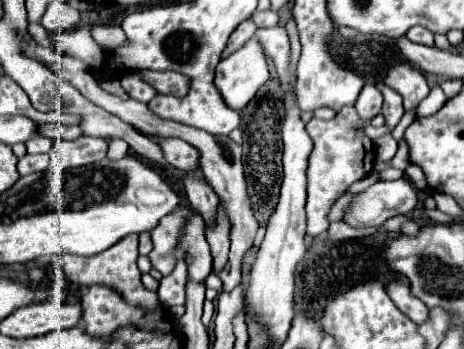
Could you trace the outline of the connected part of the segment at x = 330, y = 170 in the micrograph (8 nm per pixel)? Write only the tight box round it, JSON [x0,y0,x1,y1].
[306,106,376,237]

